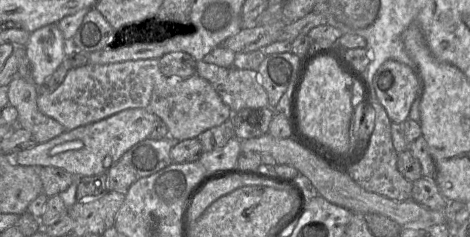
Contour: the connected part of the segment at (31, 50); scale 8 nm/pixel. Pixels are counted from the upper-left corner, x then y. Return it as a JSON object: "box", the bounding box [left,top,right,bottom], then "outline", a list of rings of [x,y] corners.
{"box":[24,24,69,87],"outline":[[[49,24],[30,33],[24,48],[32,65],[32,82],[38,87],[62,64],[69,43],[57,24]]]}

